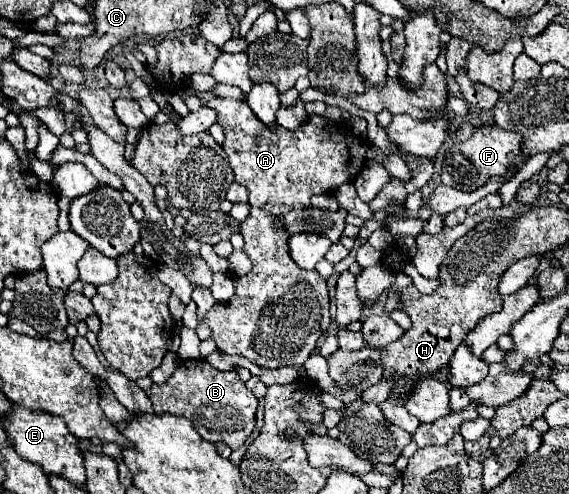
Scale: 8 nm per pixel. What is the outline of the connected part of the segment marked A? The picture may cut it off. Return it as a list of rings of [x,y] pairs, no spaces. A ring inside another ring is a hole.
[[[214,97],[202,101],[202,107],[212,107],[218,115],[218,125],[226,133],[224,151],[234,171],[234,181],[250,191],[250,205],[266,209],[272,215],[304,209],[316,193],[334,193],[342,183],[358,177],[366,163],[368,143],[358,141],[348,129],[338,133],[338,127],[320,115],[312,115],[296,131],[284,127],[266,127],[244,101]]]

